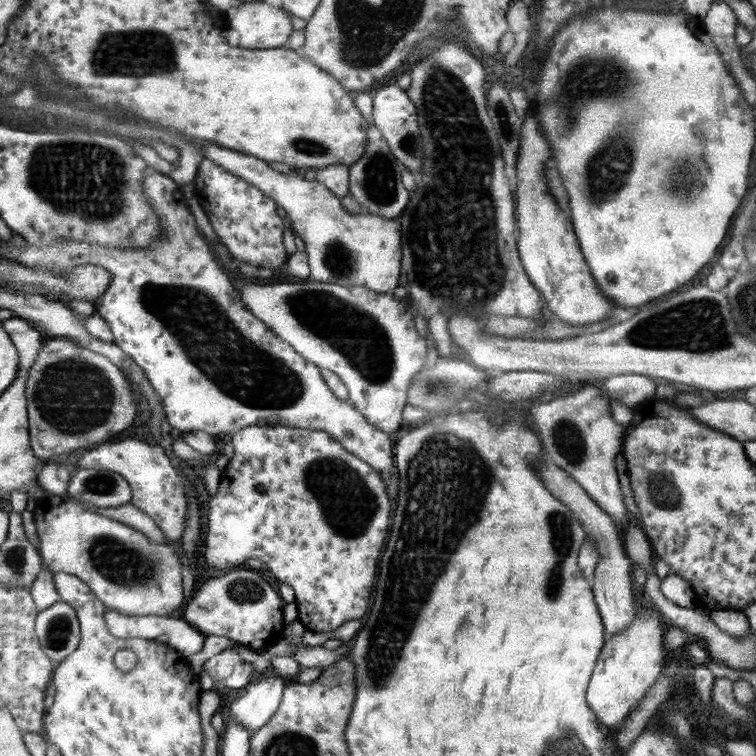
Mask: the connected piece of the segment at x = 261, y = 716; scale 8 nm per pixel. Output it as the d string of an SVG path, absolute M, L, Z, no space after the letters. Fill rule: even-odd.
M278 675L268 676L260 682L256 682L256 684L248 683L247 691L242 696L237 697L230 706L231 718L235 722L239 722L250 733L262 728L278 710L286 684L288 684L287 680L280 678Z

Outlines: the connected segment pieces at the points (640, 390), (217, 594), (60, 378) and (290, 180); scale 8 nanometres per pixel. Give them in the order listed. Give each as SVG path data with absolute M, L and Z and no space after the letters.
M644 375L612 376L604 380L604 387L585 385L568 396L536 404L528 412L532 422L538 426L537 436L547 459L565 470L610 515L621 532L627 527L630 516L623 501L615 458L622 452L627 427L614 421L610 402L619 400L634 409L655 398L656 386L650 377Z
M228 570L221 573L219 577L213 577L204 582L194 598L189 600L184 610L184 619L195 629L198 629L204 635L226 636L231 638L236 644L246 646L250 652L260 652L272 646L275 642L285 639L286 622L283 619L283 607L285 602L269 582L266 581L258 571L254 570Z
M47 338L34 361L33 368L28 371L26 379L27 415L29 420L29 440L34 456L47 462L56 459L50 456L72 453L79 448L92 448L105 443L114 442L120 432L130 430L130 424L136 418L136 398L126 376L114 366L106 356L64 338Z
M204 144L203 158L234 173L238 178L255 186L277 206L286 211L287 225L305 244L310 269L309 279L339 284L343 287L366 287L379 293L390 293L400 280L400 224L398 219L385 219L378 215L354 215L334 196L324 183L315 178L309 181L301 172L283 173L274 170L268 162L242 152L232 152L216 144Z

